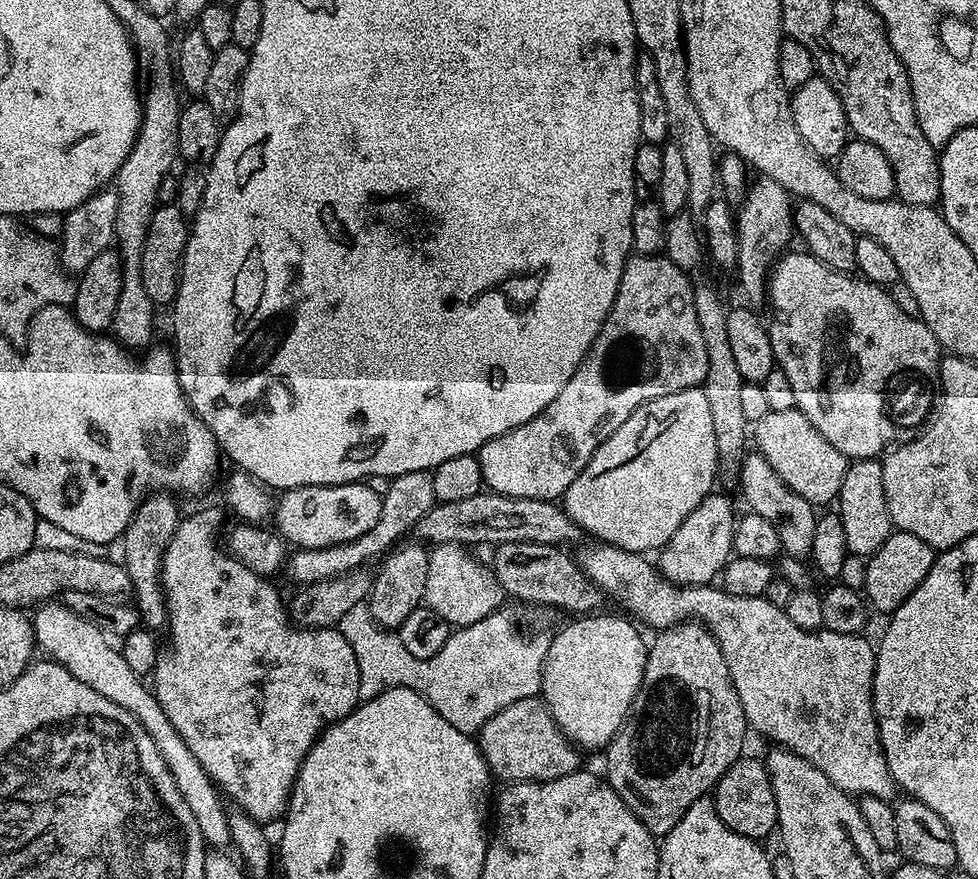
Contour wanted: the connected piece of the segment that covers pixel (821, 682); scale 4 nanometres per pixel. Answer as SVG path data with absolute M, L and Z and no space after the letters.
M588 543L592 544L586 545L580 553L575 553L574 559L576 563L584 571L586 578L596 584L608 600L617 600L625 608L625 610L623 609L625 613L633 612L633 614L628 614L635 617L637 621L645 620L652 627L652 630L672 628L676 624L685 622L699 622L708 629L709 634L716 639L722 654L726 658L726 666L730 670L730 678L734 682L734 690L738 690L738 698L742 702L744 717L748 719L749 729L753 733L761 732L766 739L772 740L768 742L771 742L773 745L788 748L794 754L806 758L806 762L810 762L818 770L822 770L822 774L826 774L826 778L830 778L830 782L834 782L834 786L838 786L843 792L849 793L853 797L877 796L887 801L893 799L892 792L895 793L897 787L890 770L886 766L886 758L880 745L880 731L876 725L876 711L872 708L872 683L874 682L874 670L876 669L876 648L873 641L871 644L870 641L863 640L865 637L860 634L851 636L850 634L838 634L837 632L829 632L827 630L807 632L798 626L794 626L794 622L790 622L790 618L784 613L782 608L774 606L769 600L765 600L763 596L735 596L724 591L723 587L713 586L712 584L676 584L673 580L666 579L661 574L659 567L653 561L652 564L648 561L651 559L647 555L638 552L627 552L621 548L615 548L613 544Z

